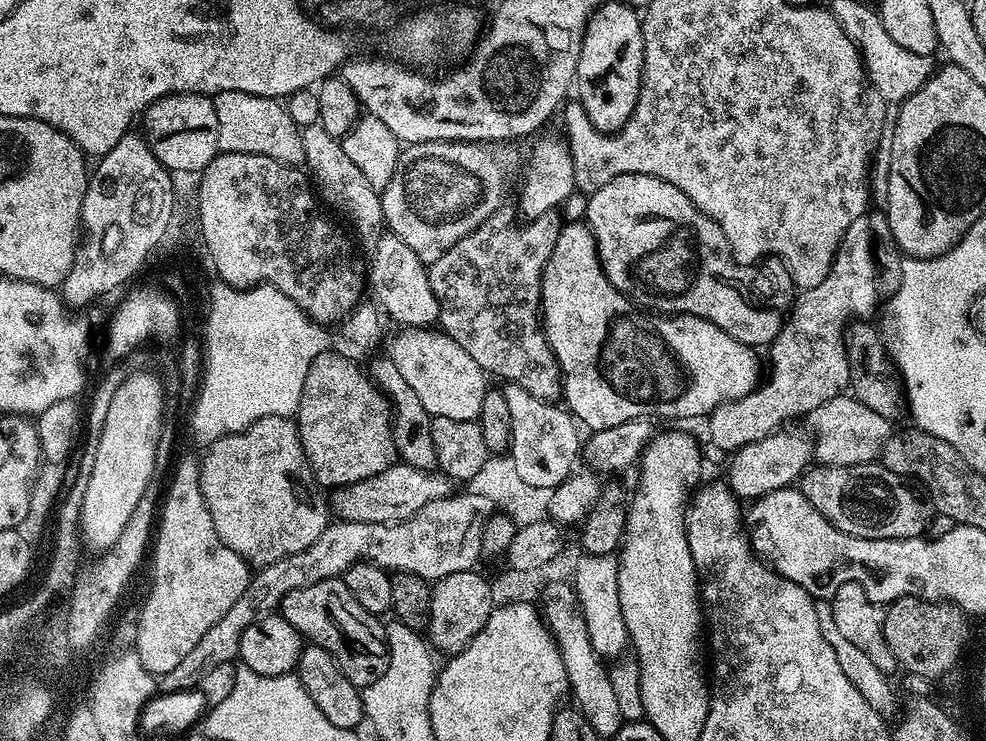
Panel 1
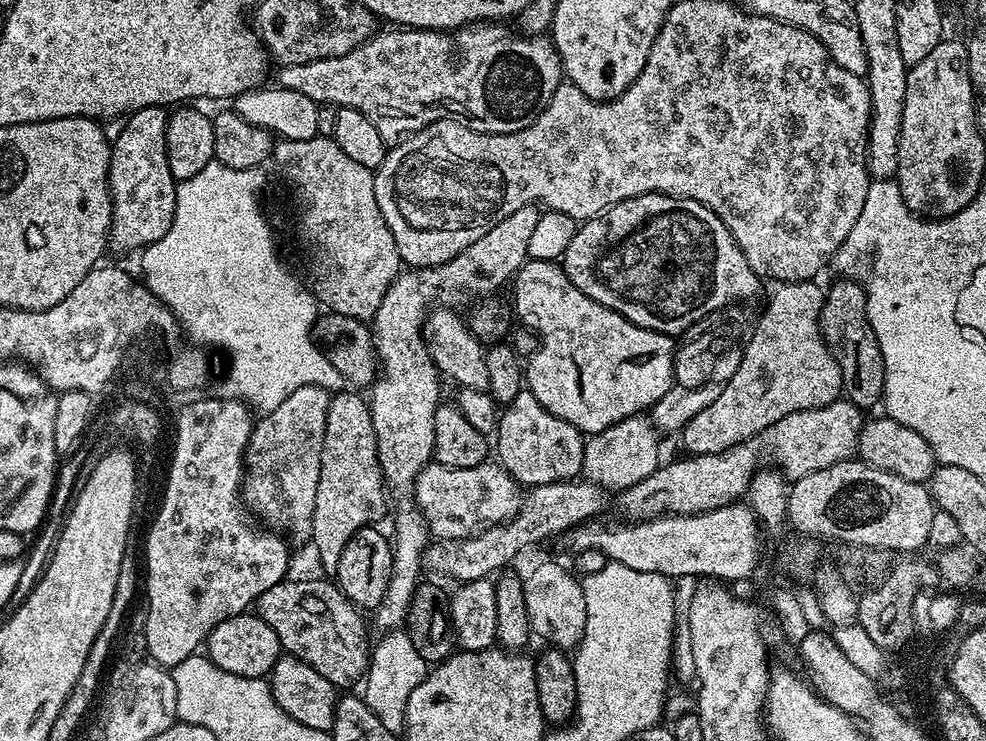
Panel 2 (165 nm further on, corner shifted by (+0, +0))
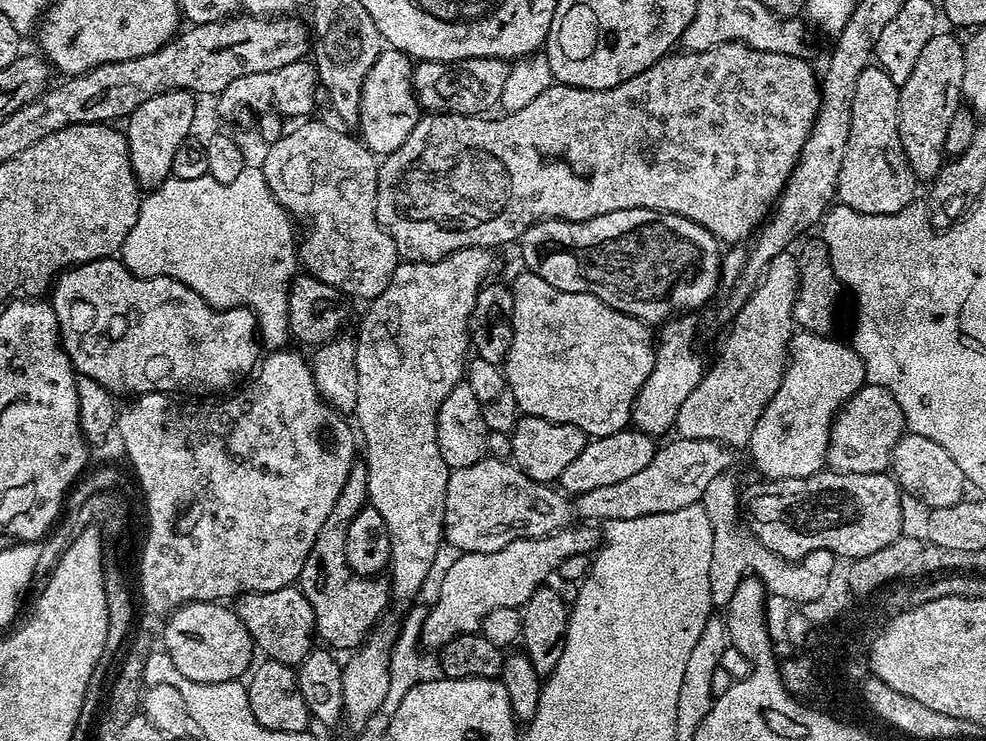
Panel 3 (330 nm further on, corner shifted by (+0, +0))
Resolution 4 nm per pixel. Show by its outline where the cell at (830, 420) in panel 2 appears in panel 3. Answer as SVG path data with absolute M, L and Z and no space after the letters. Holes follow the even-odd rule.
M865 384L837 413L832 422L831 438L828 440L827 467L836 473L868 474L885 472L891 465L894 446L905 433L906 425L897 399L885 387Z

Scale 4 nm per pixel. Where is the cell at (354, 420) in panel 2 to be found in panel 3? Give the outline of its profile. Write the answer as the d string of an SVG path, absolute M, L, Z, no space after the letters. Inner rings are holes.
M363 462L353 463L350 474L346 478L346 486L342 486L342 494L338 494L338 502L334 502L334 510L322 522L322 530L318 530L318 538L314 538L314 546L306 558L306 566L302 566L302 574L298 587L310 602L316 619L316 631L319 639L329 649L348 648L355 650L363 644L369 632L381 623L384 607L390 604L390 588L387 583L379 584L376 578L357 578L346 563L346 534L350 522L354 522L354 514L366 506L368 498L368 465Z

